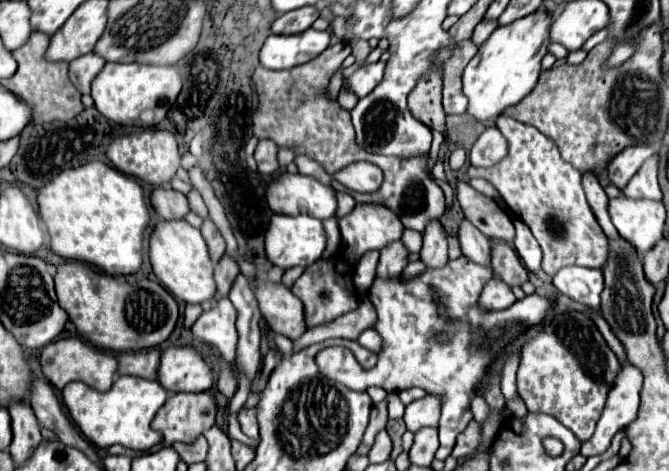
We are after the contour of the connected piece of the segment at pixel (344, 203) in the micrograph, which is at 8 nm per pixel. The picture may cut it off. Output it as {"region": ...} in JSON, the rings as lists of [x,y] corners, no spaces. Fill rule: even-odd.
{"region":[[[335,191],[335,197],[337,197],[337,217],[343,217],[347,213],[351,213],[351,209],[355,207],[355,199],[343,191]],[[339,195],[339,197],[337,197]]]}

